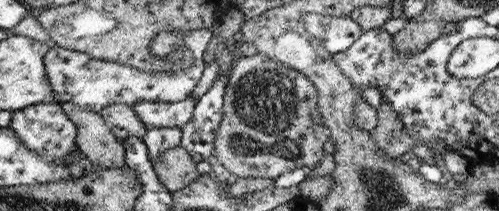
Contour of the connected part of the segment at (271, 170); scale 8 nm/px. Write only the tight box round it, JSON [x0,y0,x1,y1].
[214,52,331,183]

